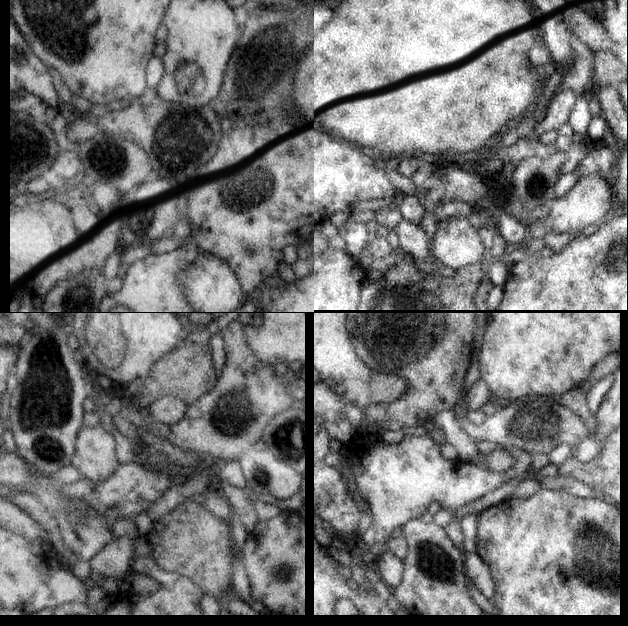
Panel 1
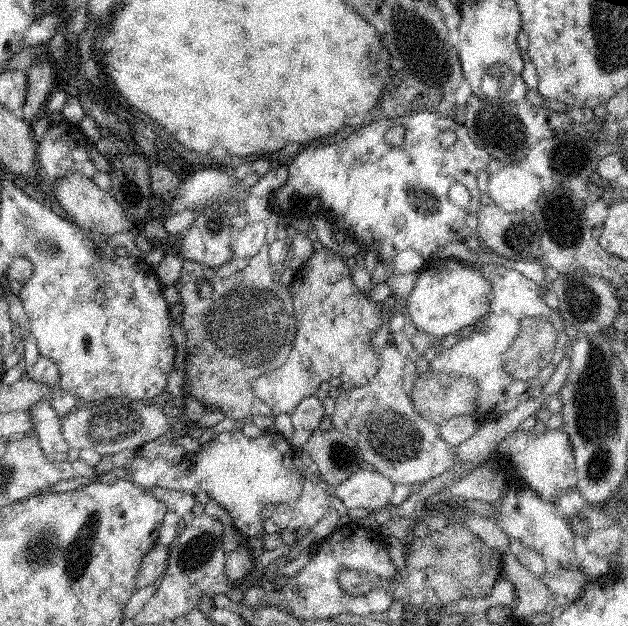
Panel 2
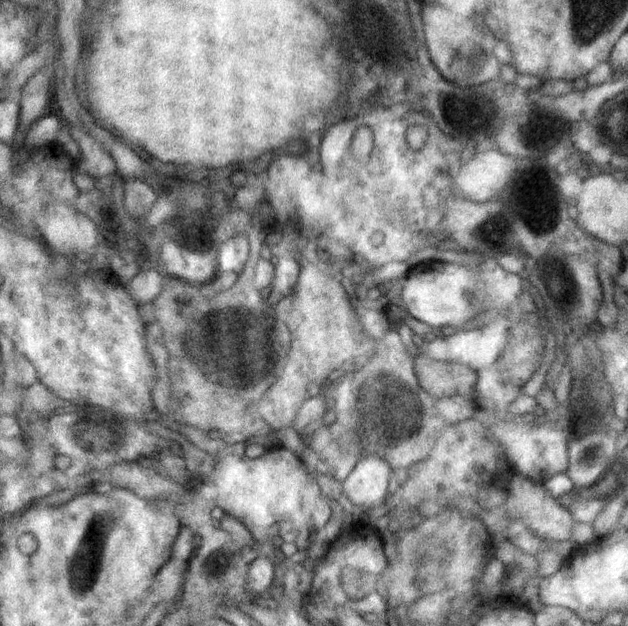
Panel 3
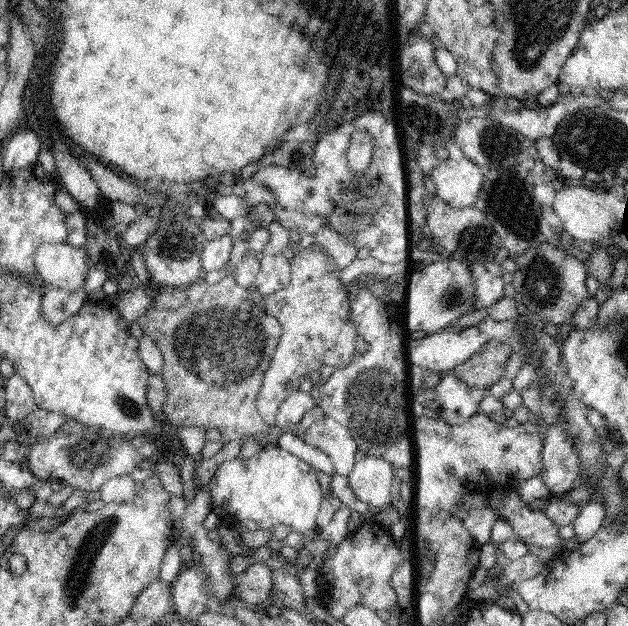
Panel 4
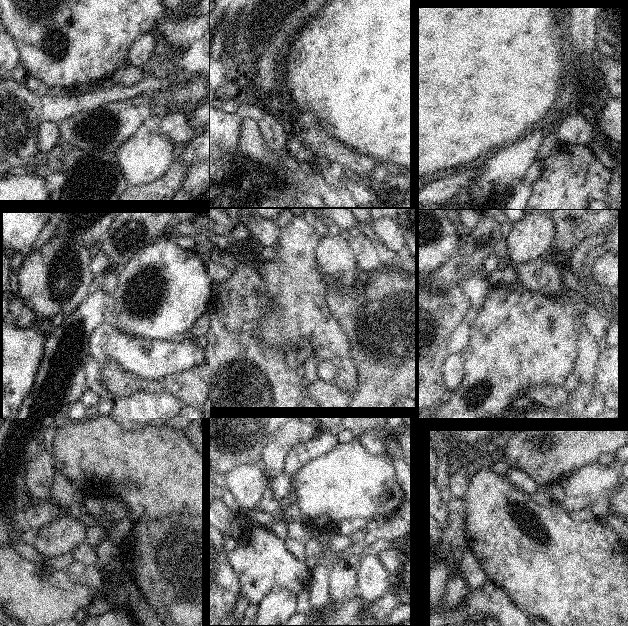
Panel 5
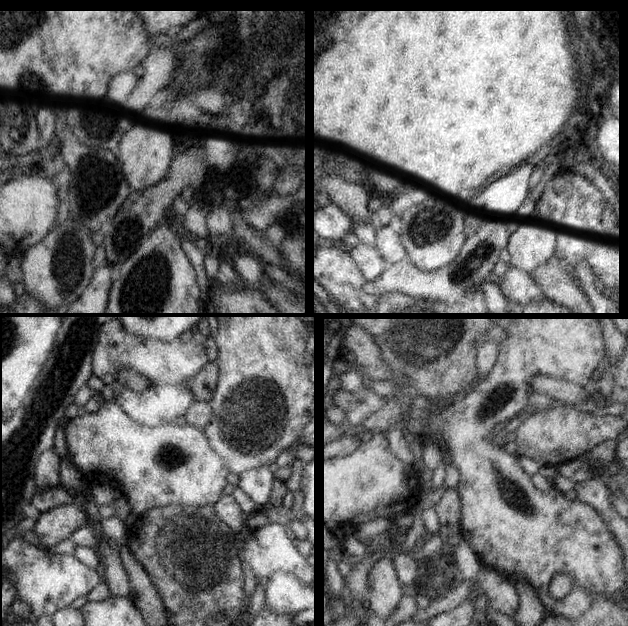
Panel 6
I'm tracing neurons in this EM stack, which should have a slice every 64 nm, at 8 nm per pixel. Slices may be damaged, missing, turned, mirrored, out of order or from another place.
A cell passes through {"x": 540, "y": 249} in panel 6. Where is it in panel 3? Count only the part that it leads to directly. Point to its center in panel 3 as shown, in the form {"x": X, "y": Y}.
{"x": 66, "y": 232}

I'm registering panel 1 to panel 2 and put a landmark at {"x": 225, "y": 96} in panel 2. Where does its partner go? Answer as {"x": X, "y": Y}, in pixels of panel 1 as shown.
{"x": 445, "y": 102}

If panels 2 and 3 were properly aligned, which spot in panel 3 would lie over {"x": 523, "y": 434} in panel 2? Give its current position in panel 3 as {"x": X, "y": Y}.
{"x": 518, "y": 427}

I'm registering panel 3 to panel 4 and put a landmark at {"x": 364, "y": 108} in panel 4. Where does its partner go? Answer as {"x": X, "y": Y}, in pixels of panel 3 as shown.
{"x": 366, "y": 104}

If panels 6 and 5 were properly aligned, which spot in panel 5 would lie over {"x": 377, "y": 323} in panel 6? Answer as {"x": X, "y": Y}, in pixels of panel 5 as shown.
{"x": 355, "y": 314}

